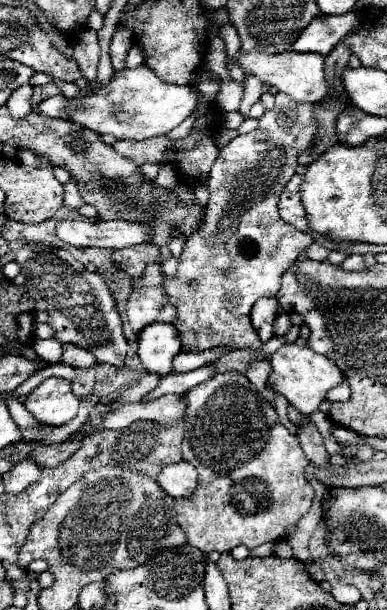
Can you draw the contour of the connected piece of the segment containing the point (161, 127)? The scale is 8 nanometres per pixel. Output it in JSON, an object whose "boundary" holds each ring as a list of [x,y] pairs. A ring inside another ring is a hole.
{"boundary":[[[138,65],[134,69],[118,71],[108,87],[84,89],[76,99],[70,101],[70,121],[84,125],[100,135],[110,133],[116,139],[132,139],[142,141],[158,135],[166,135],[174,127],[178,127],[186,117],[190,117],[198,109],[200,91],[196,85],[174,85],[164,83],[160,77]]]}

